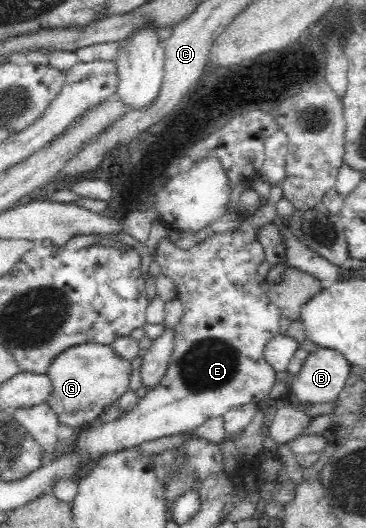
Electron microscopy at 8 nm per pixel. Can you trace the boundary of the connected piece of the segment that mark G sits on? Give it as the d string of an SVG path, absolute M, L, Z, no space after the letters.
M83 343L62 350L44 372L50 380L49 408L57 415L59 423L68 427L85 426L101 414L105 405L119 398L129 389L131 363L117 356L110 345Z

